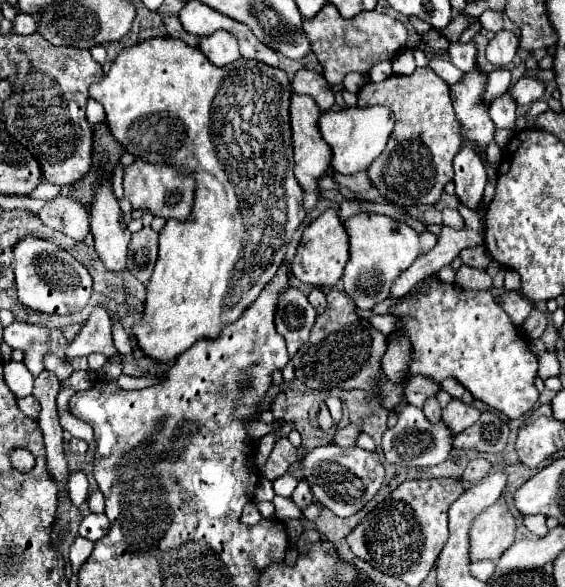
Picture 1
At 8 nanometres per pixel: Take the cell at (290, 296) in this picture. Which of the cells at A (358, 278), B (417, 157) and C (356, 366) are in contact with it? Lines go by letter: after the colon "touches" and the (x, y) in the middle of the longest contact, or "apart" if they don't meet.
A: apart
B: apart
C: touches (307, 338)

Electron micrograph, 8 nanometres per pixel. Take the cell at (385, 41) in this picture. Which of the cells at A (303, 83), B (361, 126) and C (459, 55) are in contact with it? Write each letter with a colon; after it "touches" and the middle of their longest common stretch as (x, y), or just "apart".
A: touches (326, 79)
B: apart
C: apart

